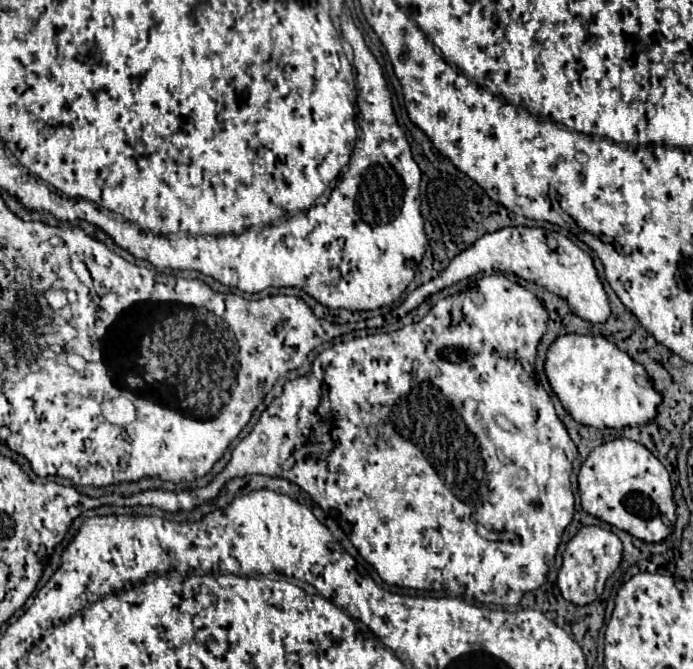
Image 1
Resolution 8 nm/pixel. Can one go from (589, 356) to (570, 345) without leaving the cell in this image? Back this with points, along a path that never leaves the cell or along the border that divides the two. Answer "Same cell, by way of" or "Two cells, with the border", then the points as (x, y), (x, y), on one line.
Same cell, by way of (580, 355)

